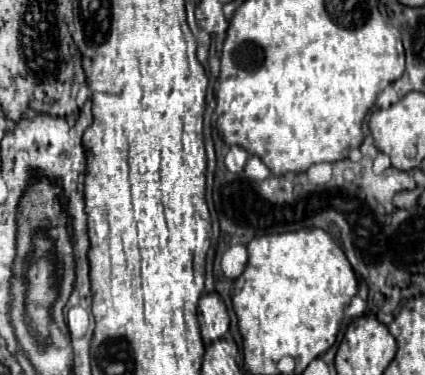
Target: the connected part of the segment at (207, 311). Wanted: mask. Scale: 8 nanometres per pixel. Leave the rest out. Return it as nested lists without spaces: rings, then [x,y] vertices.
[[[217,292],[205,294],[199,300],[199,324],[205,346],[207,342],[217,342],[219,338],[225,338],[229,330],[229,314]]]

